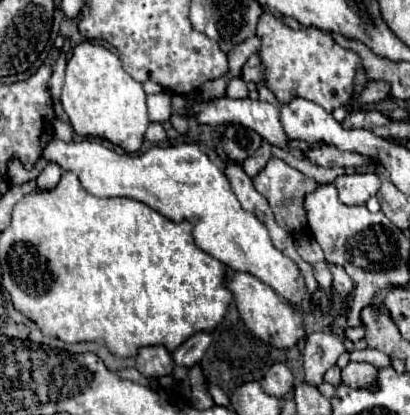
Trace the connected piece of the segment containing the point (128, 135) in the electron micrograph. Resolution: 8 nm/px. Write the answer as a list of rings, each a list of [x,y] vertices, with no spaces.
[[[86,40],[74,46],[66,66],[60,102],[76,134],[106,138],[130,154],[140,150],[150,124],[146,94],[142,84],[124,72],[120,58],[102,44]]]

